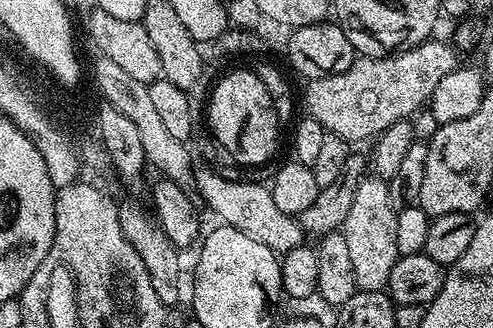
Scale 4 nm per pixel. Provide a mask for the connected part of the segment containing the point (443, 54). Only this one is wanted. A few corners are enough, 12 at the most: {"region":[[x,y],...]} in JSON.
{"region":[[448,40],[310,80],[308,116],[368,142],[459,65]]}

